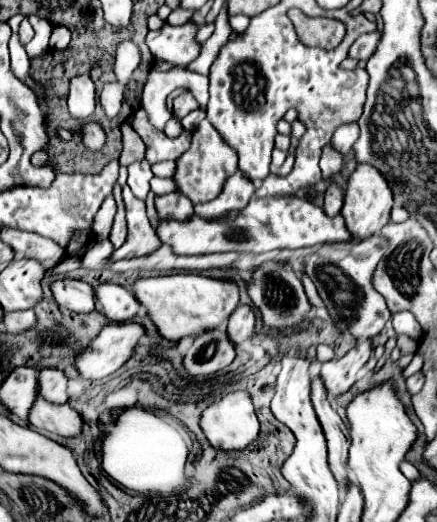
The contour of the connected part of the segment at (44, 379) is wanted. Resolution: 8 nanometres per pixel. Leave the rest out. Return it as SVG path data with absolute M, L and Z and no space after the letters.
M42 369L40 371L40 397L48 399L50 403L64 405L68 403L68 377L56 369Z

